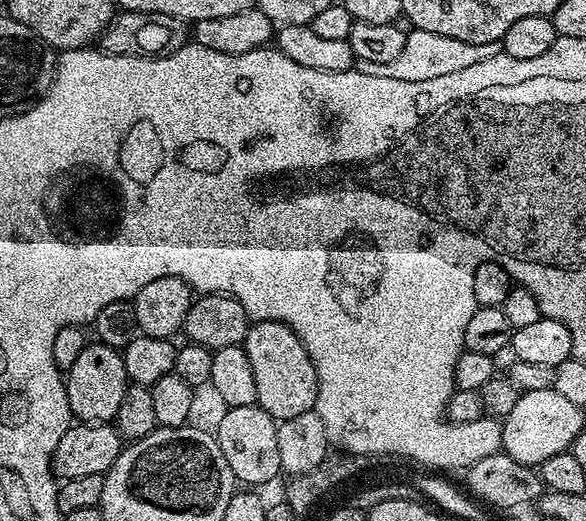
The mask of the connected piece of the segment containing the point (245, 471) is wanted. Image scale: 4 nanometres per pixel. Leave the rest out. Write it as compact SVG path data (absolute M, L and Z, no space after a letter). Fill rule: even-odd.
M230 406L226 414L217 422L215 437L219 444L219 452L223 452L227 465L231 467L234 479L238 483L246 482L246 487L261 488L264 482L272 480L276 474L282 473L279 460L279 436L277 419L263 412L261 406Z

